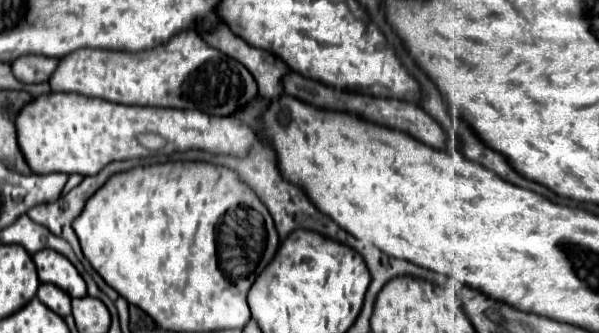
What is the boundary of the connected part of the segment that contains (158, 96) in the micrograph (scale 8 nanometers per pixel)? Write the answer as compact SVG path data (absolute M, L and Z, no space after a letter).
M180 33L166 45L146 53L80 49L60 61L50 77L50 87L52 91L100 97L112 103L196 109L208 115L232 115L258 95L256 81L242 63L212 49L194 33Z

